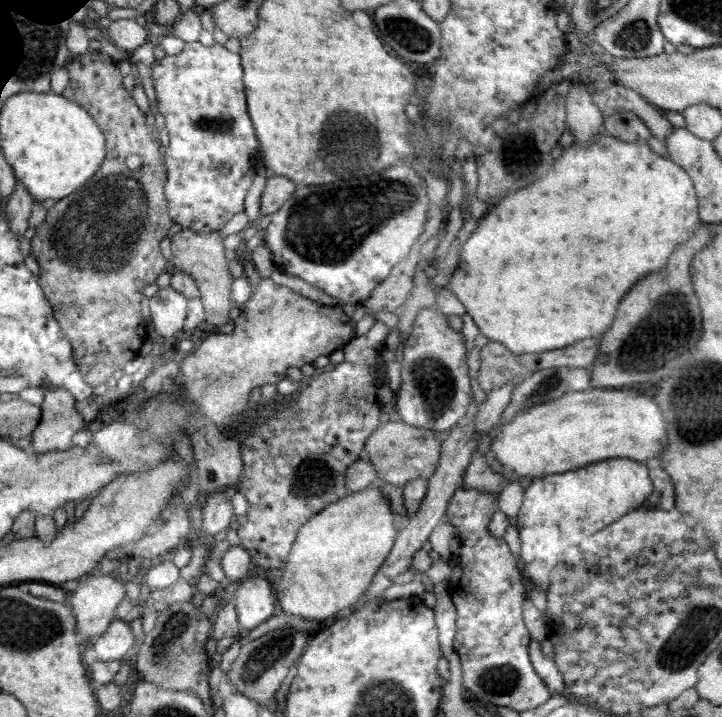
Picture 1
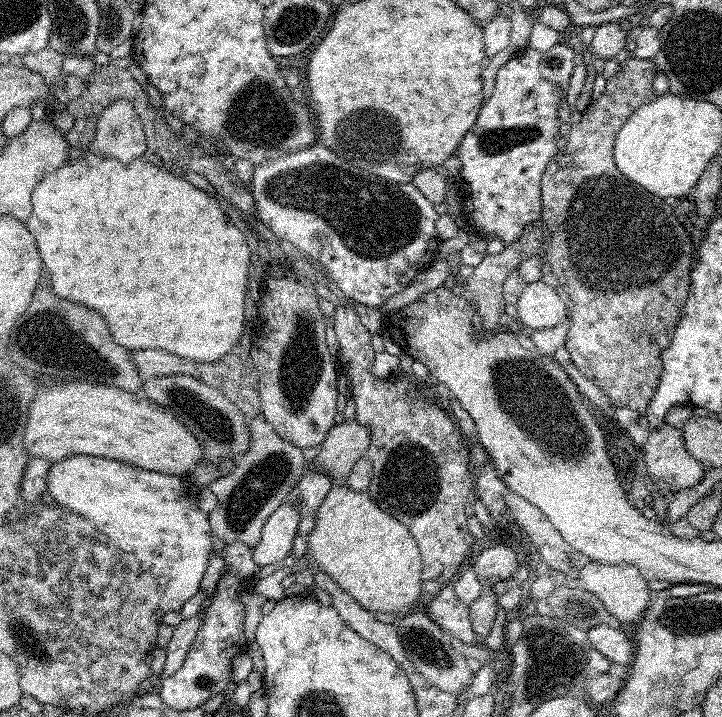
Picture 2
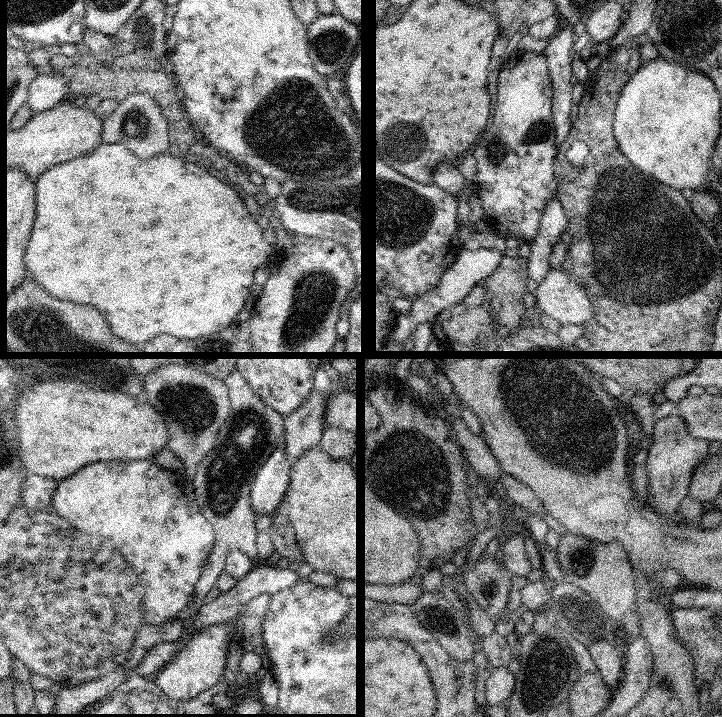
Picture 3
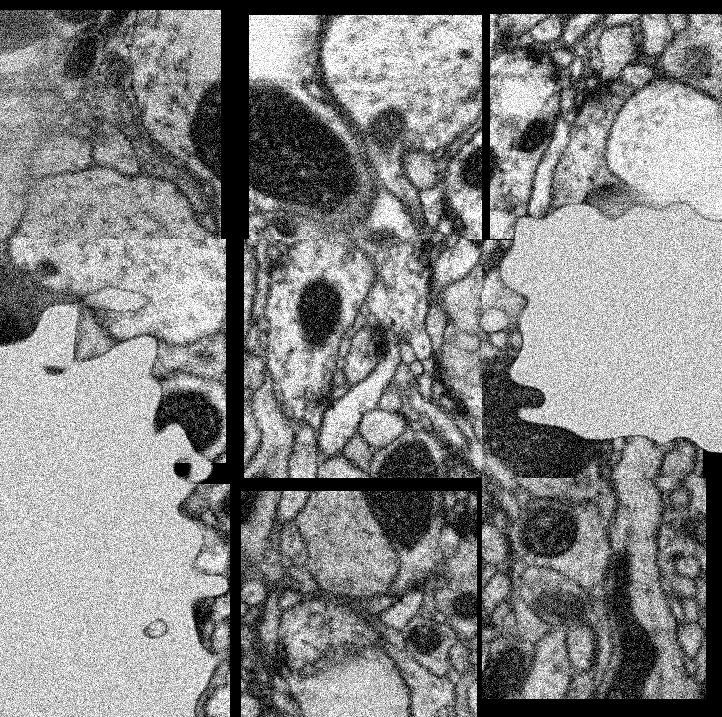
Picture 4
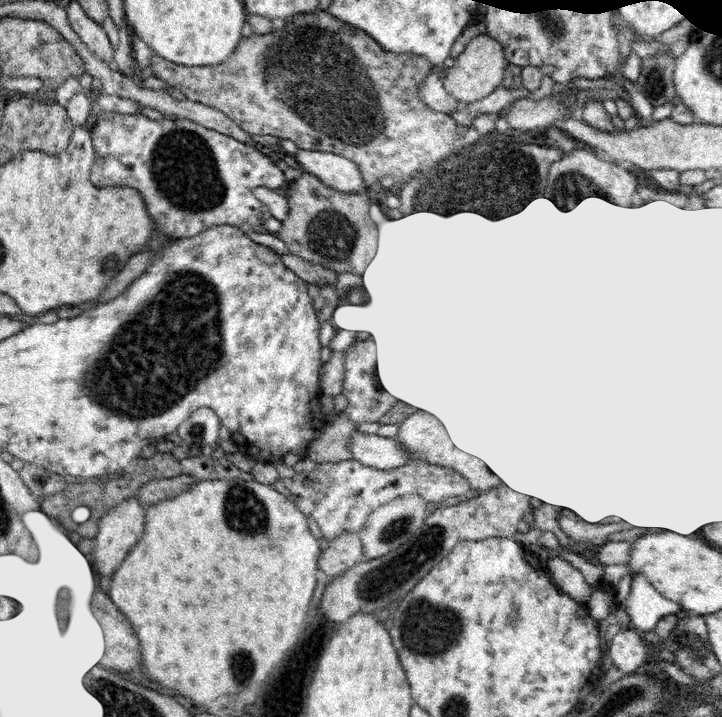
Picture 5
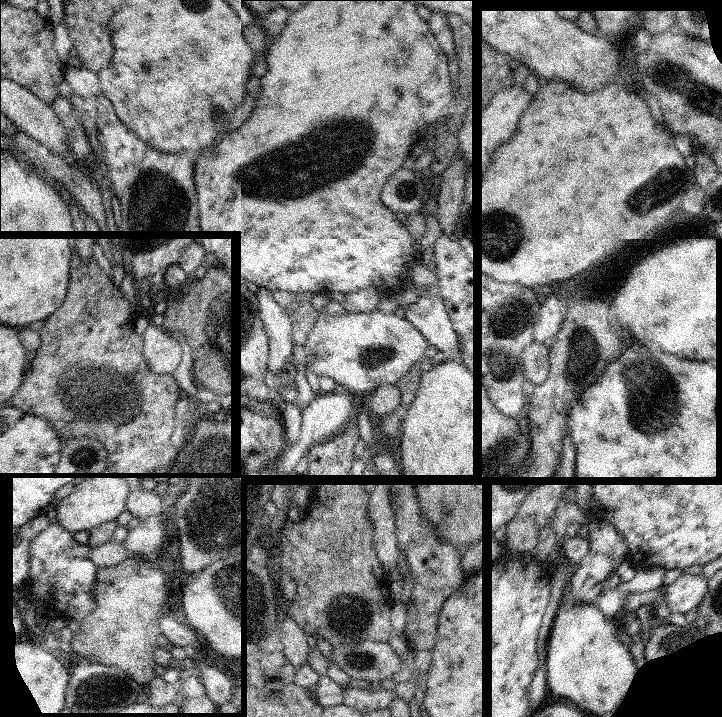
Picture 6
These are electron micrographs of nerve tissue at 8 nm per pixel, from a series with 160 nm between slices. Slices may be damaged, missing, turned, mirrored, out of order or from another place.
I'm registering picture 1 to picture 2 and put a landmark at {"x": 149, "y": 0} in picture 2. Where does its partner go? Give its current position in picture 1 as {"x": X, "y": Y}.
{"x": 552, "y": 4}

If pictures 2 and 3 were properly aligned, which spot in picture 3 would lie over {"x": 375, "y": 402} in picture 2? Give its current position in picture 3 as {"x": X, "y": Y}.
{"x": 371, "y": 388}

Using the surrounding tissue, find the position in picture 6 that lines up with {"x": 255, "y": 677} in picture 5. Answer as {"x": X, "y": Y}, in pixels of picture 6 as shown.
{"x": 642, "y": 209}

